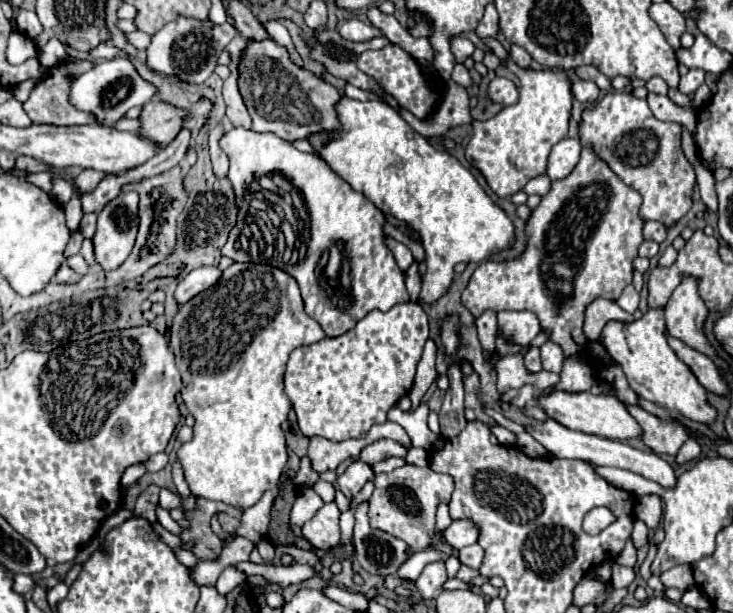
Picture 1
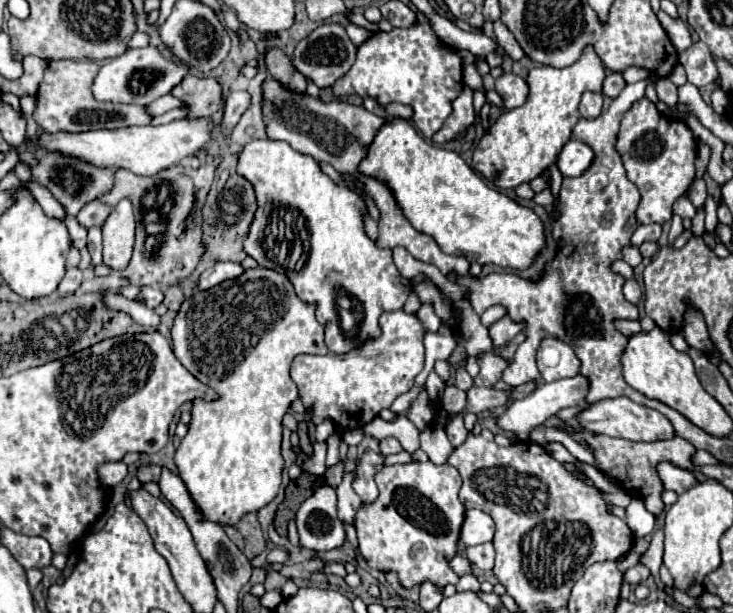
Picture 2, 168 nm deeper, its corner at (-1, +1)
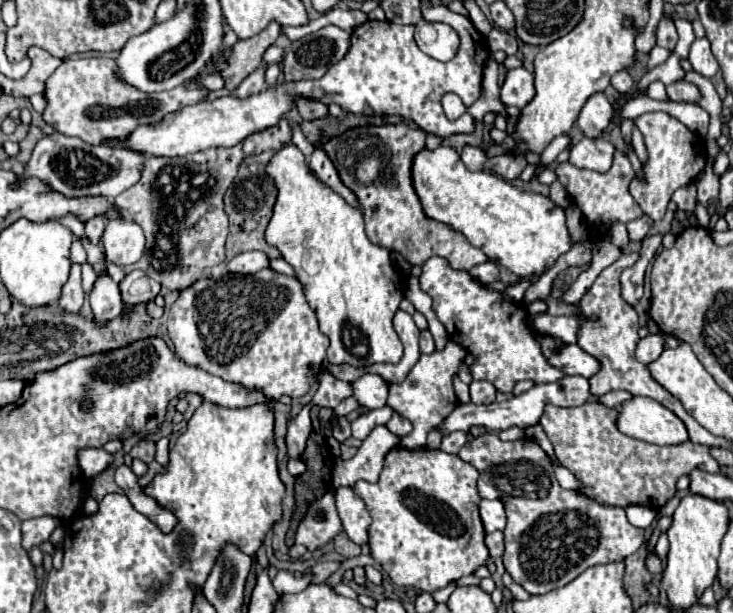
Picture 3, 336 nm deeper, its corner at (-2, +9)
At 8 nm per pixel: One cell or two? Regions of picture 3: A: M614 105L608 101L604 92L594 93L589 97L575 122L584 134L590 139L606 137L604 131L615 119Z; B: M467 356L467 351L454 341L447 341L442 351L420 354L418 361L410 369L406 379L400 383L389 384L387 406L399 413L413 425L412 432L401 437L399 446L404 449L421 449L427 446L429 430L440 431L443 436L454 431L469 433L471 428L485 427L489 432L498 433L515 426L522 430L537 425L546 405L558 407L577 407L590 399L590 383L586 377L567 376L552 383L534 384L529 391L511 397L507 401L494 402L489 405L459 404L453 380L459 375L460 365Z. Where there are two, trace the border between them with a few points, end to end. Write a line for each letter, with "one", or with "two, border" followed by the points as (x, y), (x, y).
A: one
B: two, border (459, 404), (446, 415), (435, 428)

